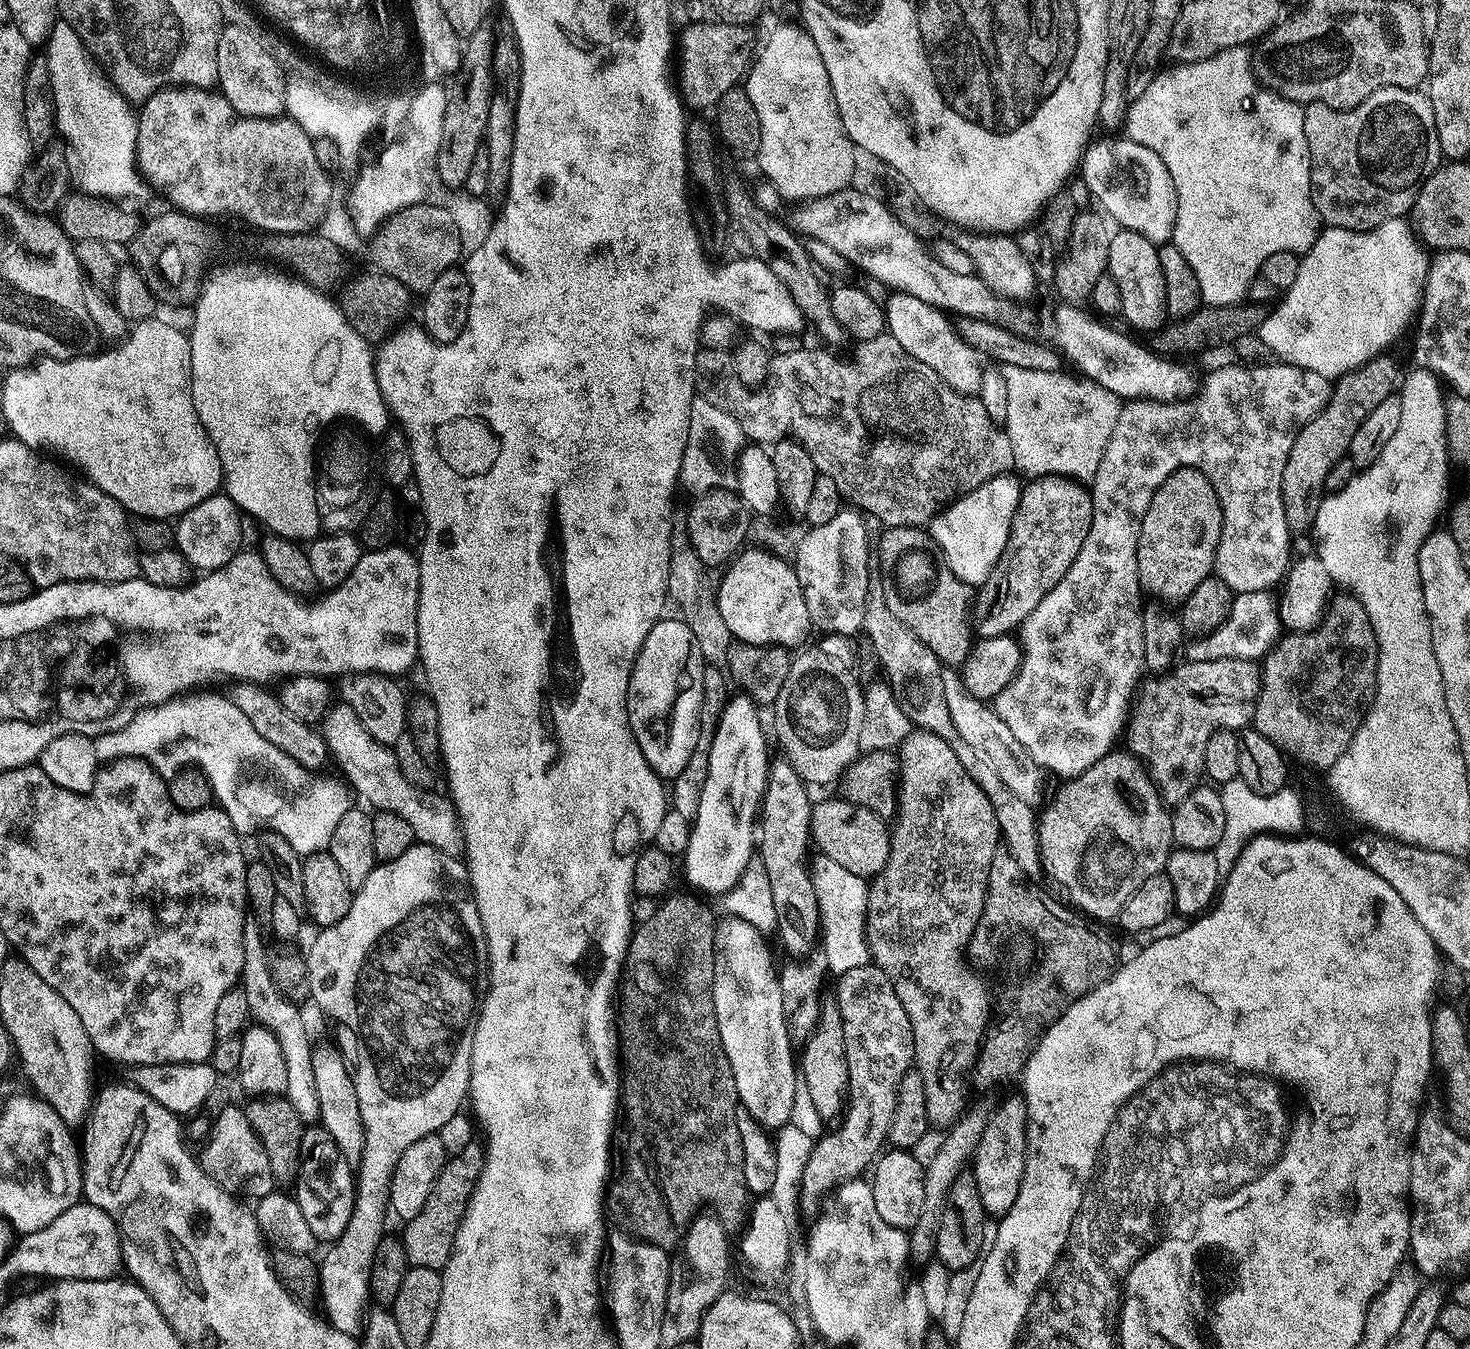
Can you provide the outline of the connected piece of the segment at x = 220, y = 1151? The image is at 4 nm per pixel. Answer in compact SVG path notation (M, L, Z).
M231 1103L222 1114L211 1121L212 1133L208 1136L208 1145L204 1148L204 1153L199 1153L198 1159L200 1167L204 1173L208 1175L213 1182L222 1190L229 1192L231 1196L237 1198L245 1198L249 1196L252 1202L262 1199L266 1194L270 1194L276 1187L276 1179L270 1170L270 1158L266 1158L266 1150L262 1146L262 1142L258 1138L258 1134L254 1130L254 1126L250 1126L250 1122L246 1118L243 1107Z

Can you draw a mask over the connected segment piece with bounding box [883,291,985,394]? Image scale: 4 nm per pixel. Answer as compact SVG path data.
M893 291L889 296L889 300L883 301L887 335L898 338L898 343L906 349L906 354L914 354L918 362L926 362L926 366L930 366L930 370L934 370L934 374L938 374L938 378L942 378L942 382L946 382L954 390L969 394L979 393L985 369L985 365L980 364L982 356L961 338L955 323L940 309L920 301L919 298L898 291Z

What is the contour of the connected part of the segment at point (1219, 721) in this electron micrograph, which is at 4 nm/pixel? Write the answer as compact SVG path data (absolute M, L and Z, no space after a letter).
M1168 670L1164 672L1164 676L1156 676L1148 681L1145 679L1135 689L1134 703L1126 719L1127 751L1146 767L1146 774L1161 801L1168 806L1177 806L1183 803L1201 783L1204 776L1206 744L1210 742L1210 738L1216 732L1249 727L1255 714L1256 700L1244 700L1244 704L1208 704L1208 700L1204 700L1200 692L1184 692L1184 688L1180 688L1180 680L1176 680L1176 676Z

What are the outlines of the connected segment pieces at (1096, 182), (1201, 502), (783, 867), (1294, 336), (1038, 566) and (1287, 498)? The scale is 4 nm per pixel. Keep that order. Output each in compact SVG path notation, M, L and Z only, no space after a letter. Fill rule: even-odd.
M1116 134L1104 135L1108 136L1102 137L1101 140L1093 139L1085 148L1078 169L1079 175L1084 175L1084 184L1088 187L1089 194L1100 203L1097 205L1103 211L1109 212L1117 220L1121 229L1142 234L1149 242L1157 246L1169 243L1176 221L1176 191L1170 172L1166 170L1162 158L1158 158L1154 150L1133 140L1127 138L1119 140Z
M1179 468L1162 482L1138 534L1138 578L1141 589L1162 602L1182 602L1206 577L1213 575L1216 551L1224 529L1224 511L1218 494L1197 468Z
M785 758L773 759L768 765L768 784L764 787L764 803L758 817L758 859L765 866L766 875L770 878L771 896L774 897L777 928L780 944L792 958L802 958L811 950L822 930L820 919L820 902L816 897L816 887L812 881L810 867L810 829L812 827L812 810L814 800L808 797L809 785L794 770L794 766Z
M1405 219L1387 220L1369 232L1350 232L1325 227L1314 246L1300 256L1298 279L1269 311L1258 337L1281 364L1302 367L1335 381L1350 370L1381 355L1384 348L1404 328L1412 303L1417 303L1428 276L1429 257L1418 245Z
M1057 476L1033 479L1023 485L1010 538L974 604L981 637L1012 634L1070 570L1092 521L1092 493L1087 487Z
M1329 399L1320 413L1297 429L1294 444L1282 472L1282 494L1289 531L1307 533L1317 516L1318 506L1326 495L1329 472L1348 453L1360 420L1351 408L1332 408Z

